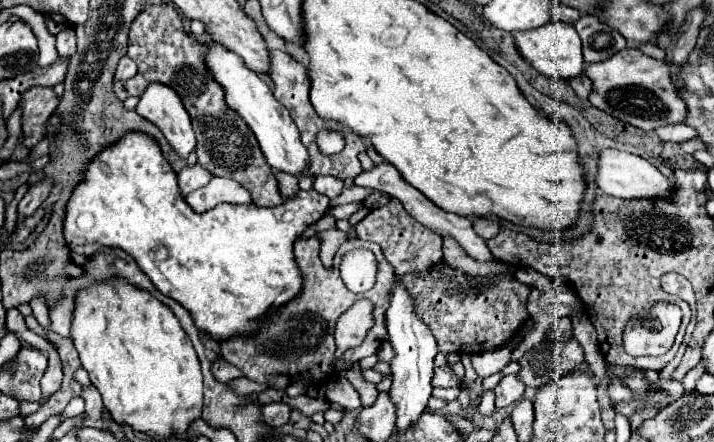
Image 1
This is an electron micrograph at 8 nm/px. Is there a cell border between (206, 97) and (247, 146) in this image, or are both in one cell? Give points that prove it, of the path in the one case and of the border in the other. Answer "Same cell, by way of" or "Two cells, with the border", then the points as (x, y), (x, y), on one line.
Same cell, by way of (204, 109), (222, 116)

